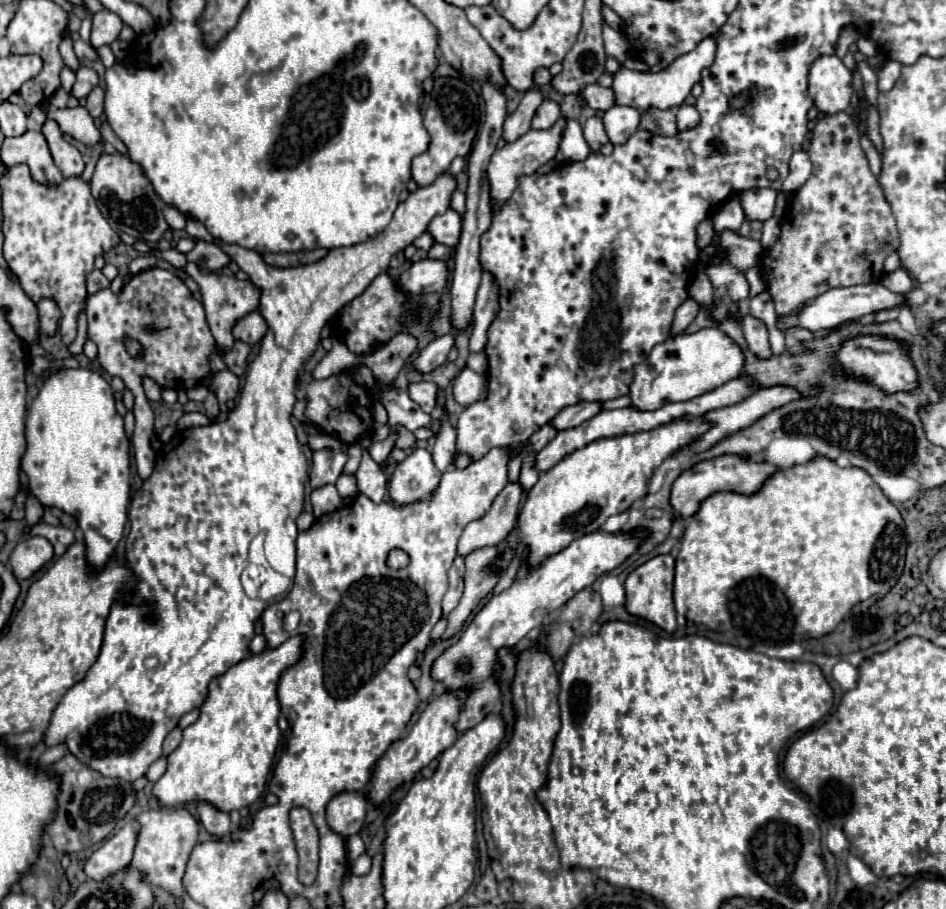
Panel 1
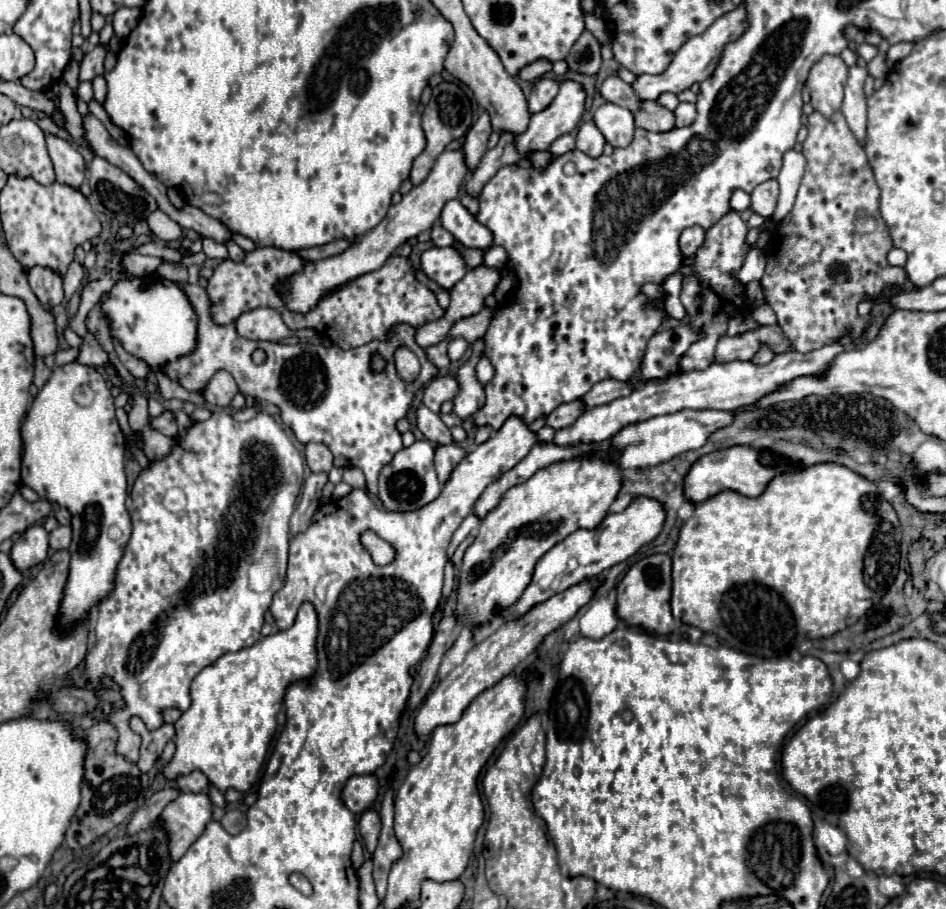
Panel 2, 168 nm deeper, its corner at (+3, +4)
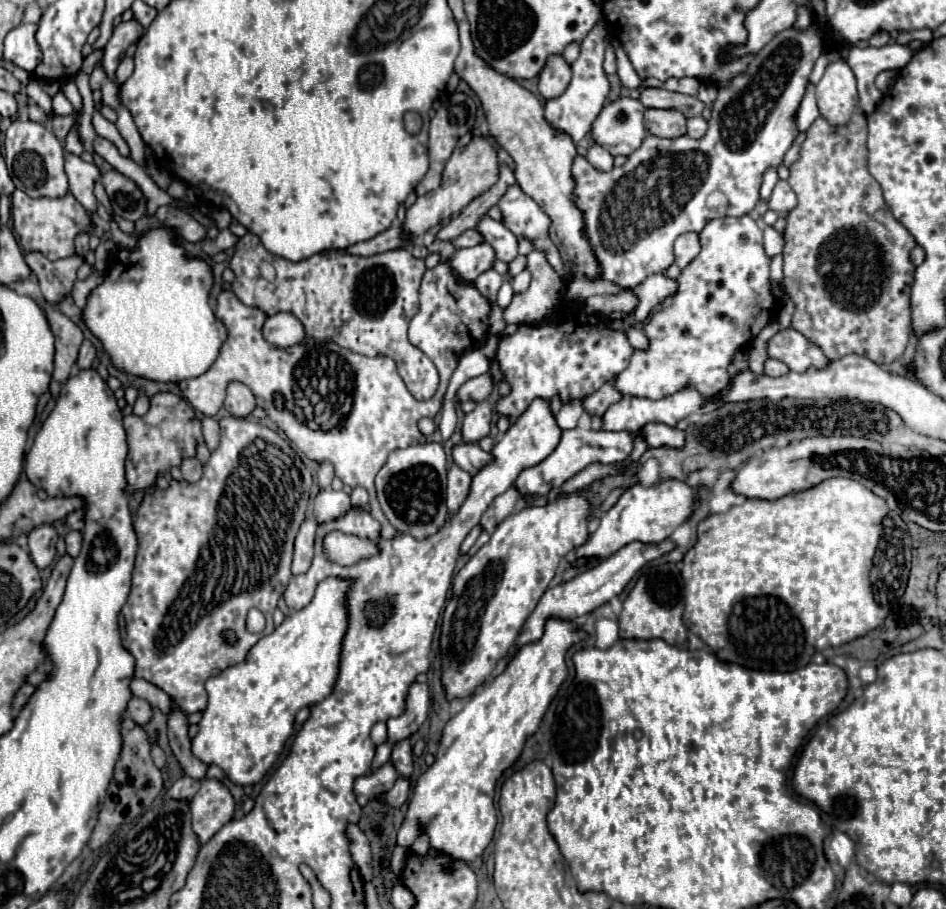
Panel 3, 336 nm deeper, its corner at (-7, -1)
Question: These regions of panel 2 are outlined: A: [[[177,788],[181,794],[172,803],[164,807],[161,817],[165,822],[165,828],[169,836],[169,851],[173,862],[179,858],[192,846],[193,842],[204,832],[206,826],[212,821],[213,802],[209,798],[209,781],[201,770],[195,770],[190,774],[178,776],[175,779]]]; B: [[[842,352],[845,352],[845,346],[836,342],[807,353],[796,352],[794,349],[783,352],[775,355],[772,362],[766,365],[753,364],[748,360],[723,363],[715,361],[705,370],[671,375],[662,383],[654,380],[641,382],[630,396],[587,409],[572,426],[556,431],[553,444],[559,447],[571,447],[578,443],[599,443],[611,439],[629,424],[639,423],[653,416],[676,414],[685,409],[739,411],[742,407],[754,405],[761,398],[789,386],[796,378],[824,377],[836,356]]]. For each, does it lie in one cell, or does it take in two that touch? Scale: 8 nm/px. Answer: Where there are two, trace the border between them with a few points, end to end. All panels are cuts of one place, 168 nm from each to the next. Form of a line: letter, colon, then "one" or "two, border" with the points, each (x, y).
A: two, border (181, 792), (203, 791), (208, 793)
B: one

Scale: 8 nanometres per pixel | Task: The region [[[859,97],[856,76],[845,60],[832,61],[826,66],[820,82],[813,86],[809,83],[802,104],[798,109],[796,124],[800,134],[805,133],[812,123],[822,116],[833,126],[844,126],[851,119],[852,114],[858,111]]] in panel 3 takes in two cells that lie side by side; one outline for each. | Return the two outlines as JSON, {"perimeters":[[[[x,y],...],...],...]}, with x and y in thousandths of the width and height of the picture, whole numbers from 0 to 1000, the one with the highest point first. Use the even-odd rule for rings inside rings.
{"perimeters":[[[[893,66],[879,67],[862,95],[868,128],[881,139],[892,139],[907,122],[908,107],[905,84]]],[[[855,91],[841,128],[841,136],[846,147],[851,146],[851,144],[858,139],[858,135],[860,135],[860,133],[863,133],[863,131],[865,131],[867,128],[868,124],[865,120],[862,106],[862,95]]]]}

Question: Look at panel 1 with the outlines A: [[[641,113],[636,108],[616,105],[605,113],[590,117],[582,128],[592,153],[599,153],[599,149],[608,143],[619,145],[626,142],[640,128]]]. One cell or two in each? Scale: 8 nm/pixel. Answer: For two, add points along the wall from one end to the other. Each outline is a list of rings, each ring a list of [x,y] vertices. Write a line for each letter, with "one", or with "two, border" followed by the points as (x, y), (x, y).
A: two, border (600, 114), (606, 136), (610, 142)

